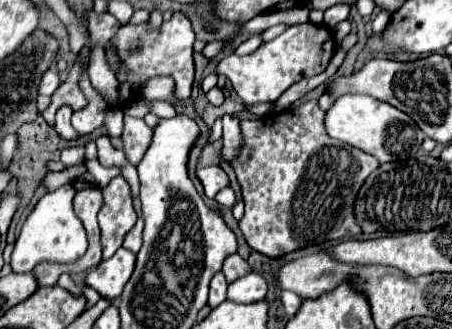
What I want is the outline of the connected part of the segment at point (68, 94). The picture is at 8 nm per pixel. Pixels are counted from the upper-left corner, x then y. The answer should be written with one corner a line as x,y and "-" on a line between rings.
76,62
74,68
72,68
72,72
68,74
66,82
52,94
50,106
42,112
42,116
44,116
44,120
48,124
54,124
54,114
56,114
56,110
62,104
70,104
72,110
80,110
80,108
86,106
86,98
84,98
84,94
78,88
78,74
80,74
80,68
78,68
78,62

